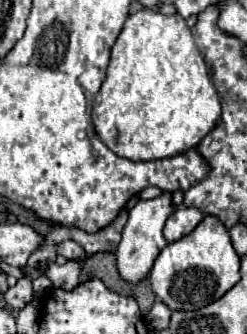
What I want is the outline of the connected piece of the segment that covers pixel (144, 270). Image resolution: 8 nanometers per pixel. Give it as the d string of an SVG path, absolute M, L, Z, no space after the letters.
M164 192L162 196L152 198L152 200L140 200L130 210L128 222L122 230L120 246L116 250L116 264L118 264L118 272L120 272L122 280L130 280L130 284L138 284L138 280L144 280L150 274L156 256L168 244L162 236L162 228L164 228L164 222L168 220L168 216L172 212L174 212L174 208L172 208L168 192Z

